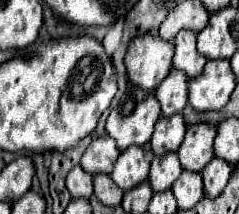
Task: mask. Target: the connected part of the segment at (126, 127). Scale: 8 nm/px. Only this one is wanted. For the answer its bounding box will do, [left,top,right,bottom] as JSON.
[107,87,161,151]

